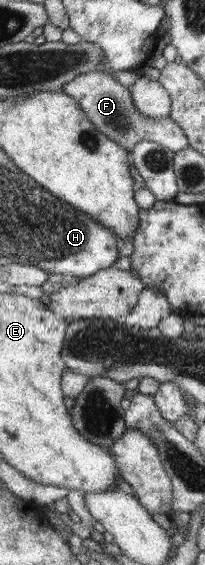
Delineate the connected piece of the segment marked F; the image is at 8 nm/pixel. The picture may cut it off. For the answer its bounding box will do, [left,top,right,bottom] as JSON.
[61,70,189,153]

